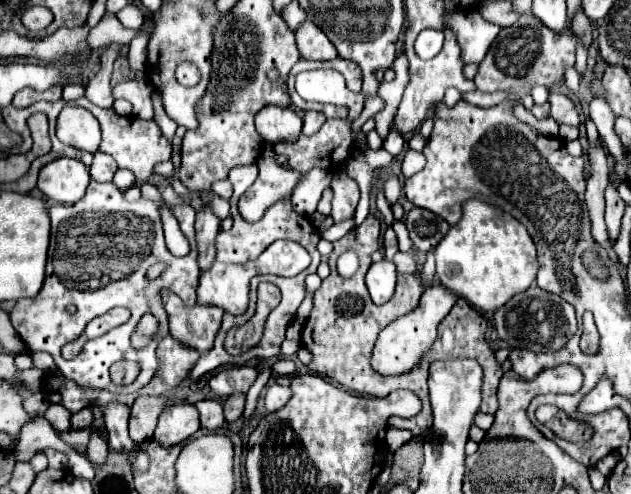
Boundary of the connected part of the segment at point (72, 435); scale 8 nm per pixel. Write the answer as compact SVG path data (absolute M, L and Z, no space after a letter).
M89 426L89 428L83 428L83 430L67 430L67 432L57 432L57 436L61 438L61 440L65 440L71 448L75 448L77 452L85 452L87 450L87 444L89 444L89 438L91 438L91 434L93 432L99 432L101 434L101 438L105 438L107 440L107 432L103 430L103 428L93 428L93 426Z

